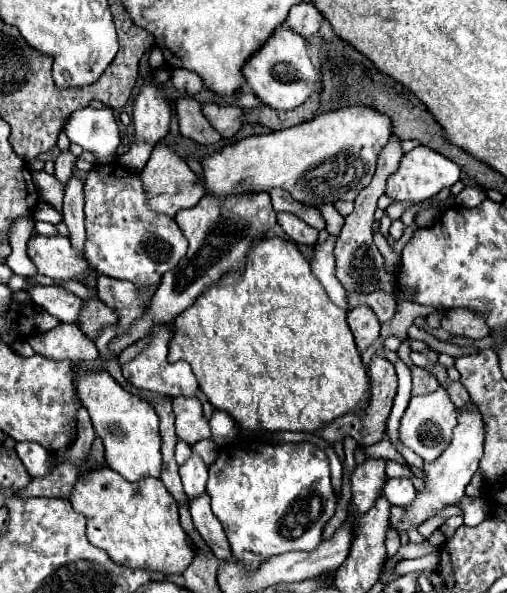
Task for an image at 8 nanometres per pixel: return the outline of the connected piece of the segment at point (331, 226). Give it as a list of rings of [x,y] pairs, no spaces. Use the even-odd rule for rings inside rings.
[[[322,204],[319,206],[305,205],[305,207],[315,207],[319,209],[321,215],[327,222],[326,230],[328,233],[330,235],[336,235],[336,237],[339,236],[340,231],[344,225],[344,217],[338,213],[333,204]]]

